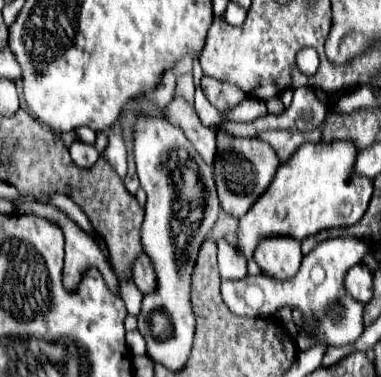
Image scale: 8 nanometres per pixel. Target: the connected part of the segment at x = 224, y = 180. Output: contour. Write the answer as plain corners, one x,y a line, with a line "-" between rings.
217,131
217,147
219,155
215,155
215,167
213,167
213,179
219,193
221,209
233,217
243,217
251,205
263,195
263,191
271,185
275,171
279,167
277,153
273,147
257,137
241,139
233,137
225,131

